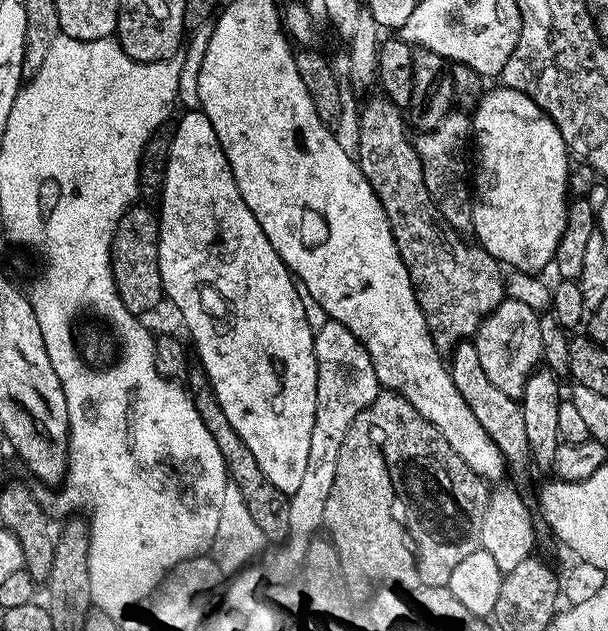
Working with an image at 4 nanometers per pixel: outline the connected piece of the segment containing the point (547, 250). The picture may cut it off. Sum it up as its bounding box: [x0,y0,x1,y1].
[470,88,570,274]

